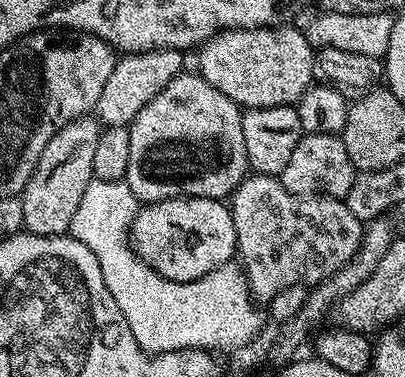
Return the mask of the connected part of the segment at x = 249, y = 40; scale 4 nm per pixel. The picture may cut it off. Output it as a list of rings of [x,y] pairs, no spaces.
[[[291,25],[257,27],[247,31],[221,31],[197,48],[197,74],[220,89],[239,108],[288,107],[314,83],[312,61],[315,48],[306,40],[305,30]]]

